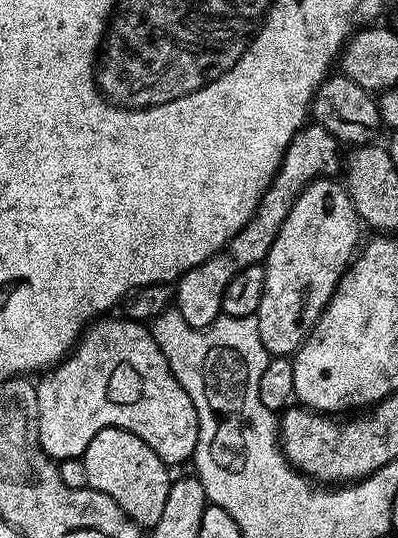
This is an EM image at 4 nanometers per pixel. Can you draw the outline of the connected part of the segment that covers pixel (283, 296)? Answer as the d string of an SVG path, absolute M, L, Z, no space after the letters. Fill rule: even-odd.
M332 178L311 180L297 194L296 201L290 206L263 263L266 286L255 317L262 346L269 357L291 357L312 333L312 327L323 314L324 307L330 302L338 282L344 277L344 272L361 247L360 228L362 229L362 221L356 215L343 183Z

